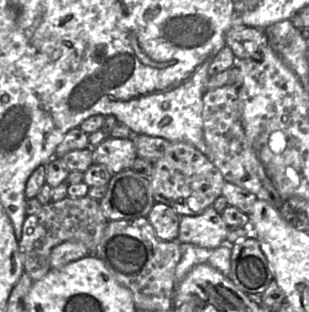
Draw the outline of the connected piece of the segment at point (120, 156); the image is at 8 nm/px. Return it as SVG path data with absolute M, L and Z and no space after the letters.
M108 138L92 150L94 164L106 166L112 174L130 169L138 157L132 138Z

